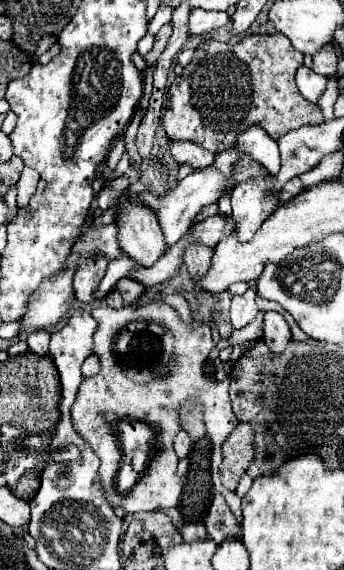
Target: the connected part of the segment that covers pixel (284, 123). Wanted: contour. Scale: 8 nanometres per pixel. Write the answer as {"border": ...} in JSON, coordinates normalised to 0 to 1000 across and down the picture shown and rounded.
{"border":[[[724,60],[695,77],[596,70],[573,81],[561,105],[532,119],[491,154],[485,193],[468,207],[474,225],[497,246],[561,246],[596,263],[631,270],[637,263],[683,256],[689,239],[730,218],[759,218],[799,246],[852,225],[927,218],[945,211],[927,186],[887,175],[858,147],[858,126],[875,112],[881,95],[858,88],[823,60]]]}

